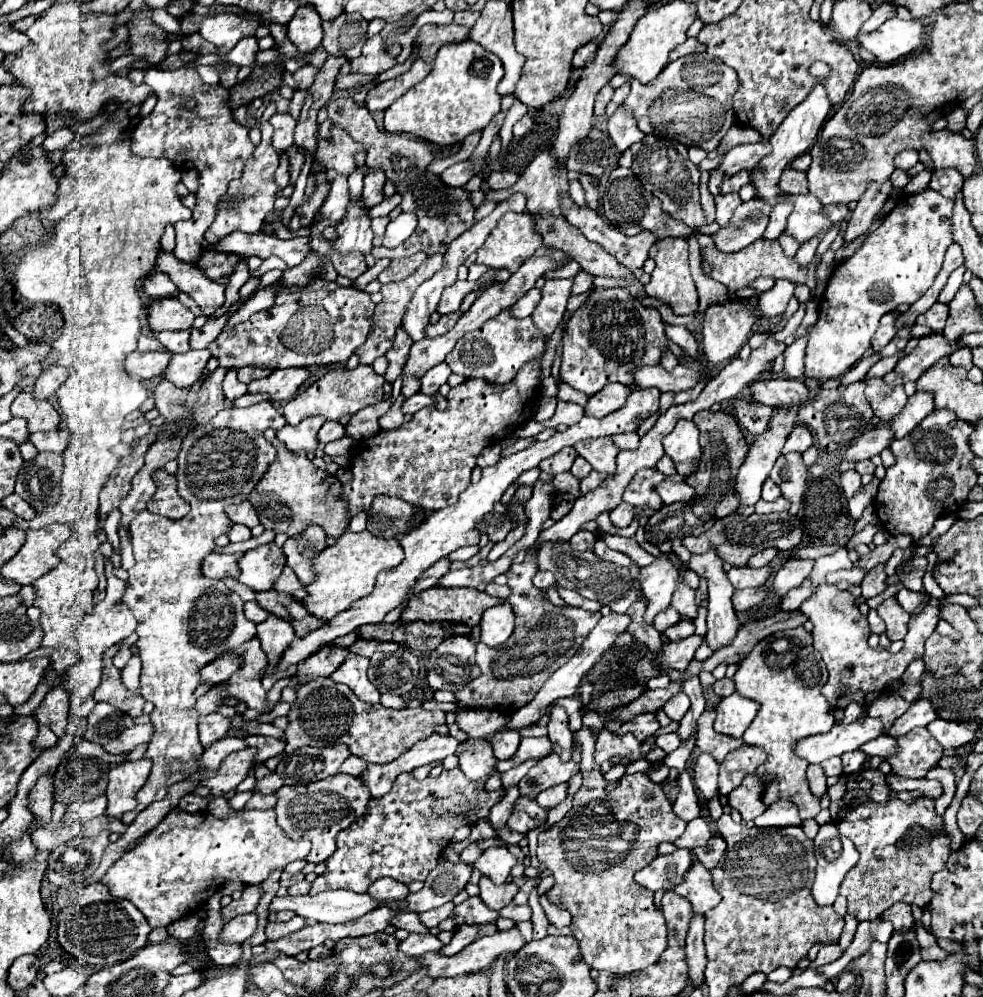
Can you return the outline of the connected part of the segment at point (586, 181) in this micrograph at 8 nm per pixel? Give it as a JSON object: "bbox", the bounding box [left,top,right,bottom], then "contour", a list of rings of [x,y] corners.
{"bbox":[579,174,599,212],"contour":[[[581,174],[579,182],[581,182],[583,190],[585,190],[585,202],[587,202],[589,210],[599,212],[599,188],[597,188],[597,182],[593,182],[593,178],[589,174]]]}

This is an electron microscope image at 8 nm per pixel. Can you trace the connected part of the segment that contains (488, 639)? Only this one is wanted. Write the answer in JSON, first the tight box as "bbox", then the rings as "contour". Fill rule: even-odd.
{"bbox":[481,602,515,646],"contour":[[[501,602],[489,610],[485,610],[481,618],[481,642],[487,646],[499,646],[513,634],[515,614],[509,602]]]}

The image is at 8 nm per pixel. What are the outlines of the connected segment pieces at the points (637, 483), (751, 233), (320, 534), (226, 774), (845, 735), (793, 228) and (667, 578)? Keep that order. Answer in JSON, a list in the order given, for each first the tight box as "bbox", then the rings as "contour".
[{"bbox":[623,468,685,518],"contour":[[[645,468],[645,470],[639,470],[635,476],[633,476],[633,482],[627,486],[625,494],[623,494],[623,500],[627,504],[631,504],[635,509],[634,518],[638,518],[640,513],[651,508],[653,510],[659,510],[663,506],[661,502],[661,496],[655,492],[655,486],[661,482],[661,480],[673,480],[673,482],[683,482],[685,476],[681,474],[673,474],[673,476],[665,476],[661,474],[659,470],[655,468]]]},{"bbox":[713,202,771,252],"contour":[[[753,202],[741,204],[741,206],[735,210],[735,214],[733,214],[729,226],[725,226],[725,228],[721,228],[719,232],[713,234],[713,242],[715,242],[715,246],[717,246],[721,252],[737,252],[737,250],[749,246],[751,242],[755,242],[757,238],[761,238],[765,226],[767,226],[767,216],[769,216],[769,212],[771,212],[771,206],[769,206],[767,202],[763,202],[763,206],[753,208],[753,210],[761,210],[763,216],[761,216],[755,224],[751,224],[751,218],[749,218],[749,214],[751,214],[751,204],[753,204]]]},{"bbox":[283,526,325,586],"contour":[[[309,526],[307,530],[303,530],[297,536],[291,536],[285,544],[283,544],[283,554],[287,558],[287,564],[293,568],[293,572],[297,574],[297,578],[307,586],[313,580],[313,558],[325,548],[325,532],[323,530],[313,530],[313,526]]]},{"bbox":[201,748,257,796],"contour":[[[253,748],[231,752],[223,760],[217,776],[213,776],[209,780],[203,780],[201,784],[211,788],[213,796],[225,796],[229,790],[233,790],[235,786],[239,786],[247,778],[249,770],[257,764],[255,756],[257,756],[257,750],[253,750]]]},{"bbox":[793,718,881,764],"contour":[[[865,718],[863,722],[835,724],[829,732],[819,736],[801,738],[801,742],[797,742],[797,746],[793,748],[797,750],[797,756],[805,758],[809,764],[821,764],[831,756],[841,756],[845,752],[859,750],[859,746],[881,734],[881,720]]]},{"bbox":[785,196,831,244],"contour":[[[787,196],[793,204],[793,212],[787,220],[785,232],[791,234],[799,244],[807,242],[809,238],[817,236],[823,228],[831,228],[831,222],[827,216],[821,214],[821,204],[813,206],[813,196]]]},{"bbox":[639,556,679,622],"contour":[[[659,556],[645,568],[639,568],[639,582],[645,598],[649,600],[645,620],[653,622],[655,614],[671,604],[671,596],[677,588],[679,570],[671,558]]]}]

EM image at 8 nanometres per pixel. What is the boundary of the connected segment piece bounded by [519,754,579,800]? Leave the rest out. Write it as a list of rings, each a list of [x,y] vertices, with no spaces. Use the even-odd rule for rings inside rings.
[[[549,754],[541,758],[519,782],[519,792],[521,796],[527,796],[535,800],[535,796],[551,786],[557,786],[561,782],[567,782],[575,772],[579,772],[579,764],[573,760],[563,764],[557,754]]]

